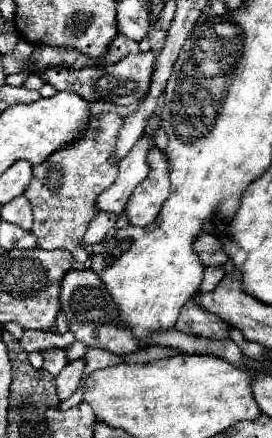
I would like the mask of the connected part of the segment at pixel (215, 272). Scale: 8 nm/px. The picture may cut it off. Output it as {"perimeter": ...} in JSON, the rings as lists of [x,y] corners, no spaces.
{"perimeter":[[[208,267],[204,271],[204,279],[202,279],[202,285],[198,289],[198,293],[206,293],[206,291],[214,291],[216,285],[222,281],[224,277],[224,269],[216,269],[216,267]]]}

